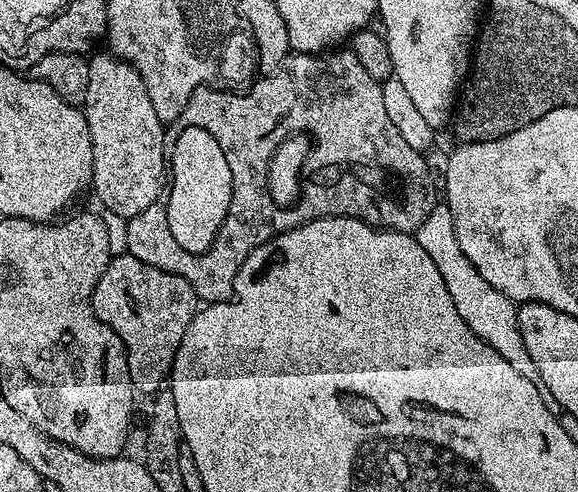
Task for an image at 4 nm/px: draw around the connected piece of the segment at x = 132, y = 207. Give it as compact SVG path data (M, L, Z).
M103 52L88 61L90 83L82 106L92 140L91 188L96 189L97 199L114 216L127 219L142 215L164 189L166 125L158 119L154 103L150 103L150 91L146 91L146 83L142 83L142 75L138 75L131 61Z

